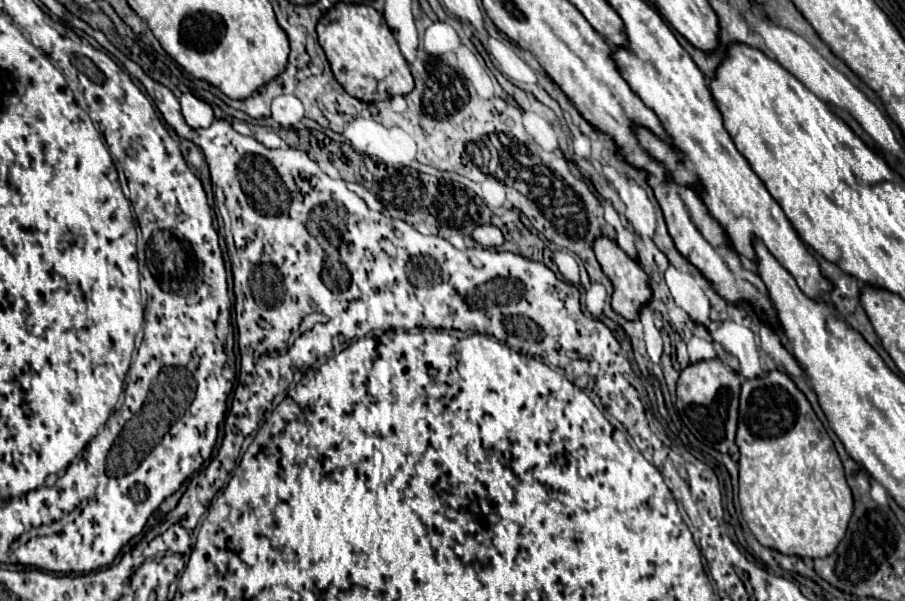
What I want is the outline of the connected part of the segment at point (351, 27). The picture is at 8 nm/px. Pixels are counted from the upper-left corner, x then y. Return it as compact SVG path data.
M340 2L324 18L320 18L316 30L336 80L350 96L372 104L392 96L404 96L414 90L414 78L408 62L404 60L384 16L372 6Z

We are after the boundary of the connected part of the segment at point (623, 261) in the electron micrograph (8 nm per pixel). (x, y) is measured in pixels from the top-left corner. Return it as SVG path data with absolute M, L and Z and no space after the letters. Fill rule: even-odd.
M604 236L600 240L596 240L594 252L596 252L596 258L598 258L604 274L612 280L612 286L614 286L612 308L620 316L624 316L626 320L638 320L640 308L646 306L650 302L650 298L652 298L652 288L650 288L646 272L640 268L640 264L636 260L632 260L630 256L626 256L626 252L616 242L612 242L612 240L604 238Z

